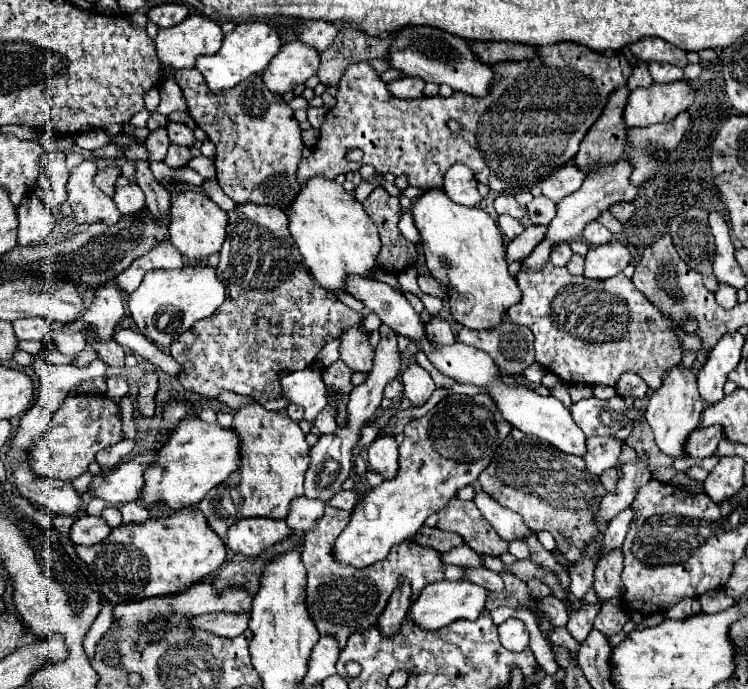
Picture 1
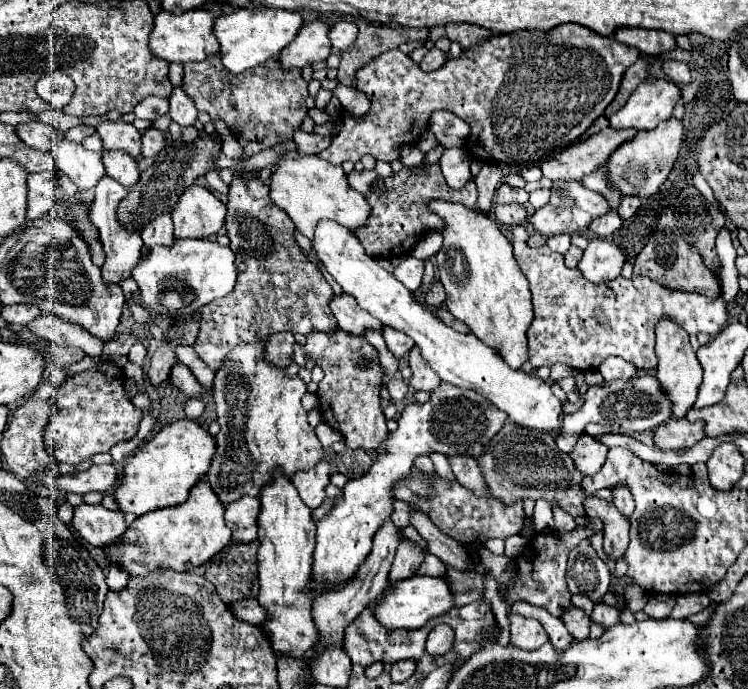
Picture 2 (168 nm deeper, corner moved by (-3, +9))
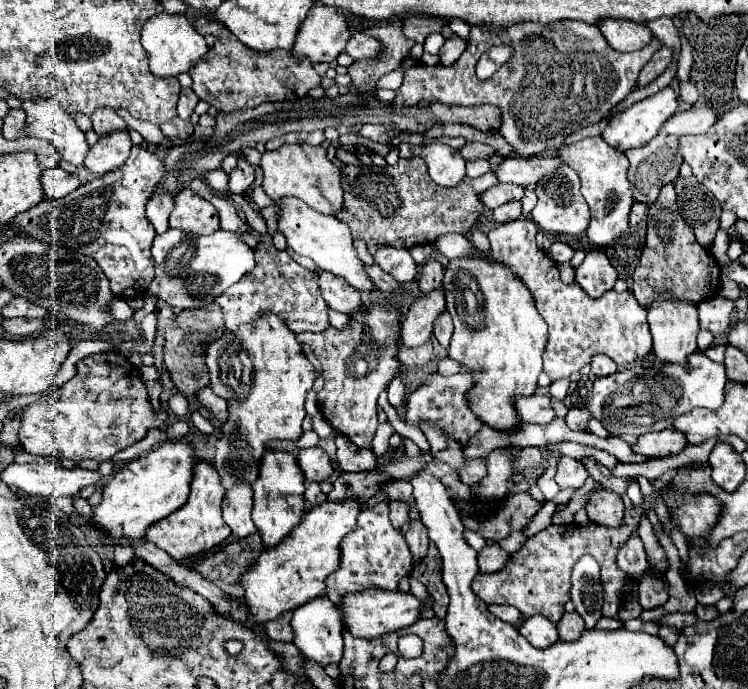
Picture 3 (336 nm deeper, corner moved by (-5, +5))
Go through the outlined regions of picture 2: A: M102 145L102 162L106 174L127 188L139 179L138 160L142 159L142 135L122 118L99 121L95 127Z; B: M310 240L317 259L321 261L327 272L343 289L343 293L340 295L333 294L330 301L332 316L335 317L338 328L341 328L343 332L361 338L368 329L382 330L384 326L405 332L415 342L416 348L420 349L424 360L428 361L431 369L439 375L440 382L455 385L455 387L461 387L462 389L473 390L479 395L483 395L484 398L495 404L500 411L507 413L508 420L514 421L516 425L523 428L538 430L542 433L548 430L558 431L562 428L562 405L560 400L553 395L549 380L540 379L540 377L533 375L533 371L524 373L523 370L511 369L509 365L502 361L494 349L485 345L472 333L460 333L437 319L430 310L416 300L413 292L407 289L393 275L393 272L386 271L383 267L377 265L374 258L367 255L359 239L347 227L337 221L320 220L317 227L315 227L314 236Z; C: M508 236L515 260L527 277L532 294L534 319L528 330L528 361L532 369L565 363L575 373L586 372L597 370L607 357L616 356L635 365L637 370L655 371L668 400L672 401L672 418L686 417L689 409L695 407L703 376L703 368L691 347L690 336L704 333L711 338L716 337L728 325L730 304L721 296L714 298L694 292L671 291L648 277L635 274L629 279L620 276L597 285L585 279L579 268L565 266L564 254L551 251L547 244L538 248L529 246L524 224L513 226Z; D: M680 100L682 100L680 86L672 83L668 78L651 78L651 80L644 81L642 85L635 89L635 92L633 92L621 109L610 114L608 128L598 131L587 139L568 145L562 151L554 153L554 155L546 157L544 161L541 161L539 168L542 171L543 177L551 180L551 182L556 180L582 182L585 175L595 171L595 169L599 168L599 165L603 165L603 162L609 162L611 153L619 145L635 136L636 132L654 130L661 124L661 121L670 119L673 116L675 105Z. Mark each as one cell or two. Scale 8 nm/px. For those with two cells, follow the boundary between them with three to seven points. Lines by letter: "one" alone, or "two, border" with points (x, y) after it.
A: two, border (103, 150), (122, 149), (137, 160)
B: two, border (343, 292), (350, 294), (361, 307), (375, 316), (384, 325)
C: two, border (689, 336), (679, 324), (664, 315), (654, 325), (655, 370)
D: two, border (609, 126), (616, 129), (631, 128), (635, 132)

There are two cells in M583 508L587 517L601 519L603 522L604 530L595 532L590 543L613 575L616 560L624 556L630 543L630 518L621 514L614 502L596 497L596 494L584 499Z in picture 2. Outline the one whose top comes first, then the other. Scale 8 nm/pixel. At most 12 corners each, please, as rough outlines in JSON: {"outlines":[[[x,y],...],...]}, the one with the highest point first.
{"outlines":[[[588,495],[584,513],[601,519],[604,551],[614,560],[630,543],[630,518],[614,502]],[[604,531],[595,532],[590,540],[597,556],[607,564],[613,575],[616,560],[612,559],[603,547]]]}

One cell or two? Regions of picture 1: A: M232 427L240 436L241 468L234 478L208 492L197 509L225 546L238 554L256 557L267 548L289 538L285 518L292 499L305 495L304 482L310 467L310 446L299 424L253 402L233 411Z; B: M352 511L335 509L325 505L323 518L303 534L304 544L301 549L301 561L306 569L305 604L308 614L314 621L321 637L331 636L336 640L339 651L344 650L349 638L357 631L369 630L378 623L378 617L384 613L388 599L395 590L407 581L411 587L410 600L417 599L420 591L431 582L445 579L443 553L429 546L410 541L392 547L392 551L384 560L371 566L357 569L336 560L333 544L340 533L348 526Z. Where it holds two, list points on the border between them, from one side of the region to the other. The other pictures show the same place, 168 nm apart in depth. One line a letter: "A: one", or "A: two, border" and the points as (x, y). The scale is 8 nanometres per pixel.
A: two, border (284, 521), (273, 520), (270, 517), (242, 517), (229, 527), (225, 540)
B: one

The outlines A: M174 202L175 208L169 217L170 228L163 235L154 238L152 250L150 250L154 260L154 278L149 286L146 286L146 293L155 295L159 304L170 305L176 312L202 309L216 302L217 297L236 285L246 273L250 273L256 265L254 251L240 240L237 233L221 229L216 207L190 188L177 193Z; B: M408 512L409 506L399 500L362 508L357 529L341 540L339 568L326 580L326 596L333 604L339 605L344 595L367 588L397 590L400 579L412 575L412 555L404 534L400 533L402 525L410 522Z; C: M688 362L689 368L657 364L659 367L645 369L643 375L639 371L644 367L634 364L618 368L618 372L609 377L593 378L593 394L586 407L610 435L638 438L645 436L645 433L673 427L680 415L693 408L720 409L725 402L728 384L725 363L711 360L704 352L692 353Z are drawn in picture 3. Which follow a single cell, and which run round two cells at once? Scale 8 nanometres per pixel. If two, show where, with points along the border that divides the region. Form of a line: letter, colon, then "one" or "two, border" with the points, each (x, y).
A: two, border (170, 228), (177, 228), (191, 236), (210, 234), (221, 229)
B: two, border (388, 504), (389, 522), (399, 531)
C: one

